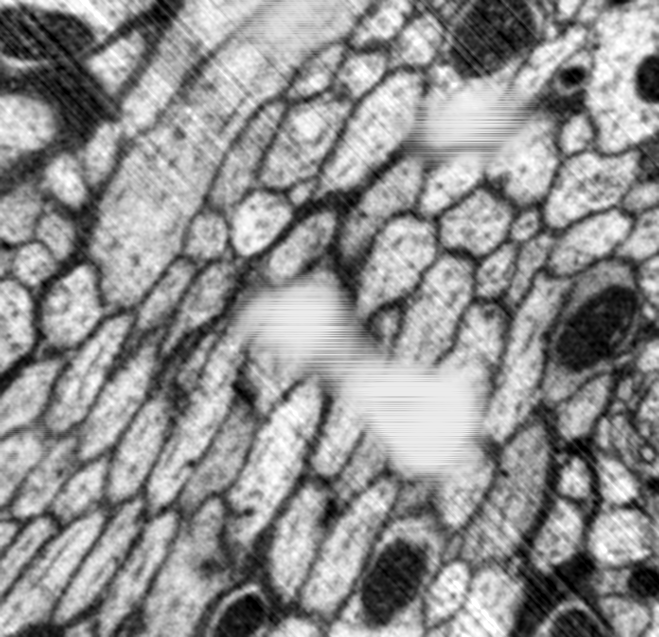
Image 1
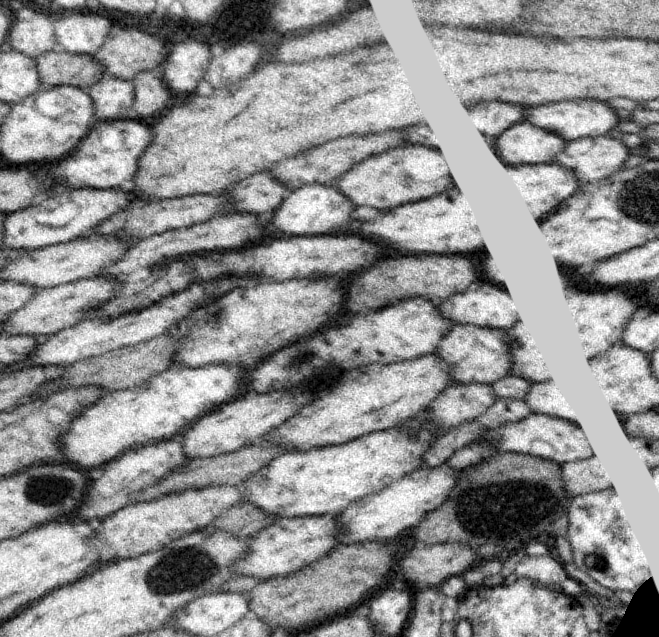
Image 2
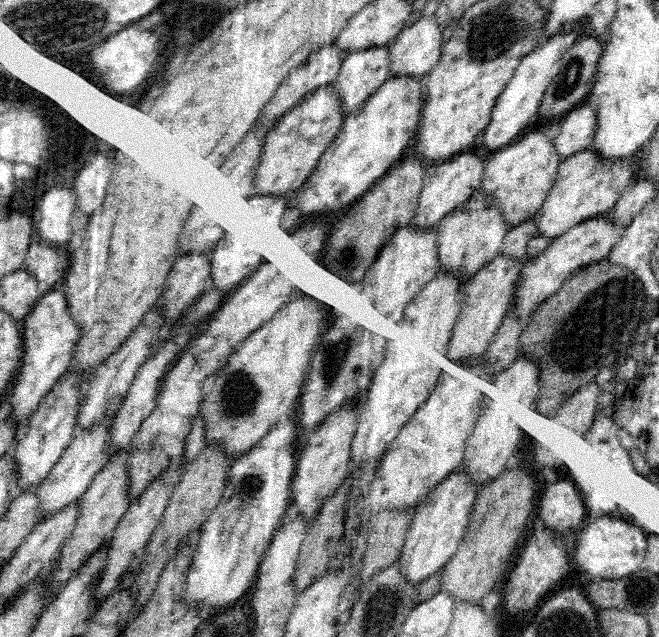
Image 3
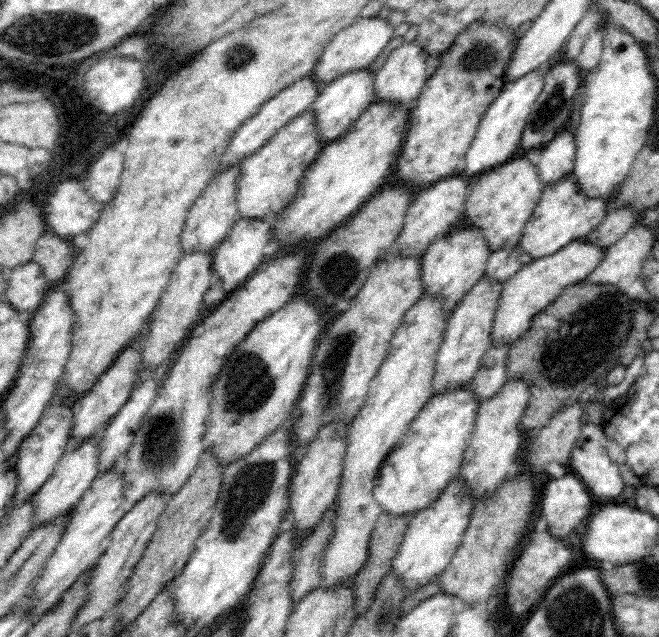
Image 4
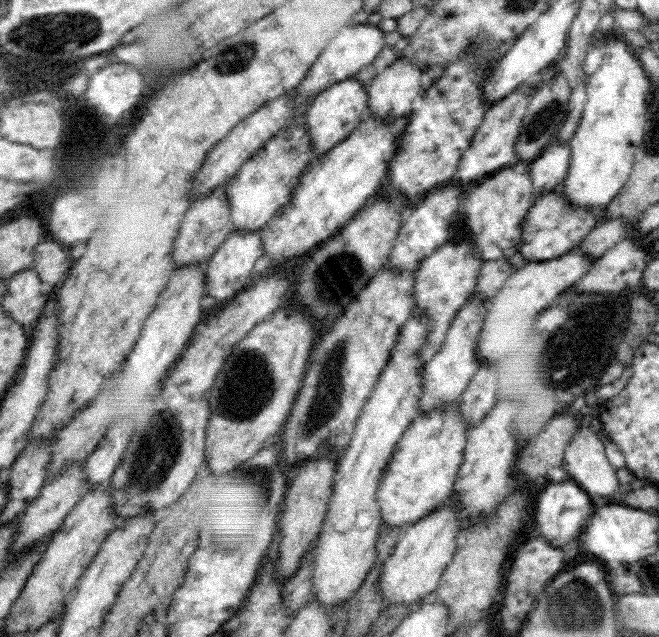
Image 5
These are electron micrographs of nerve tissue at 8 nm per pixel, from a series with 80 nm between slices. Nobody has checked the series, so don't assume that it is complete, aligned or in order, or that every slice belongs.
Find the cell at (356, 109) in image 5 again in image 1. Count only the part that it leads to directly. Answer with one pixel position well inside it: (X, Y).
(361, 72)

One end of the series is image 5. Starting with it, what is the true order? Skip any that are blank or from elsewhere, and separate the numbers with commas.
5, 4, 3, 2, 1

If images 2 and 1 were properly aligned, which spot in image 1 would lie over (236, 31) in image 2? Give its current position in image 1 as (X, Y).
(83, 130)

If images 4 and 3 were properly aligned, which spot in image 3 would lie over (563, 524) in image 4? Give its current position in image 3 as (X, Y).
(555, 536)

